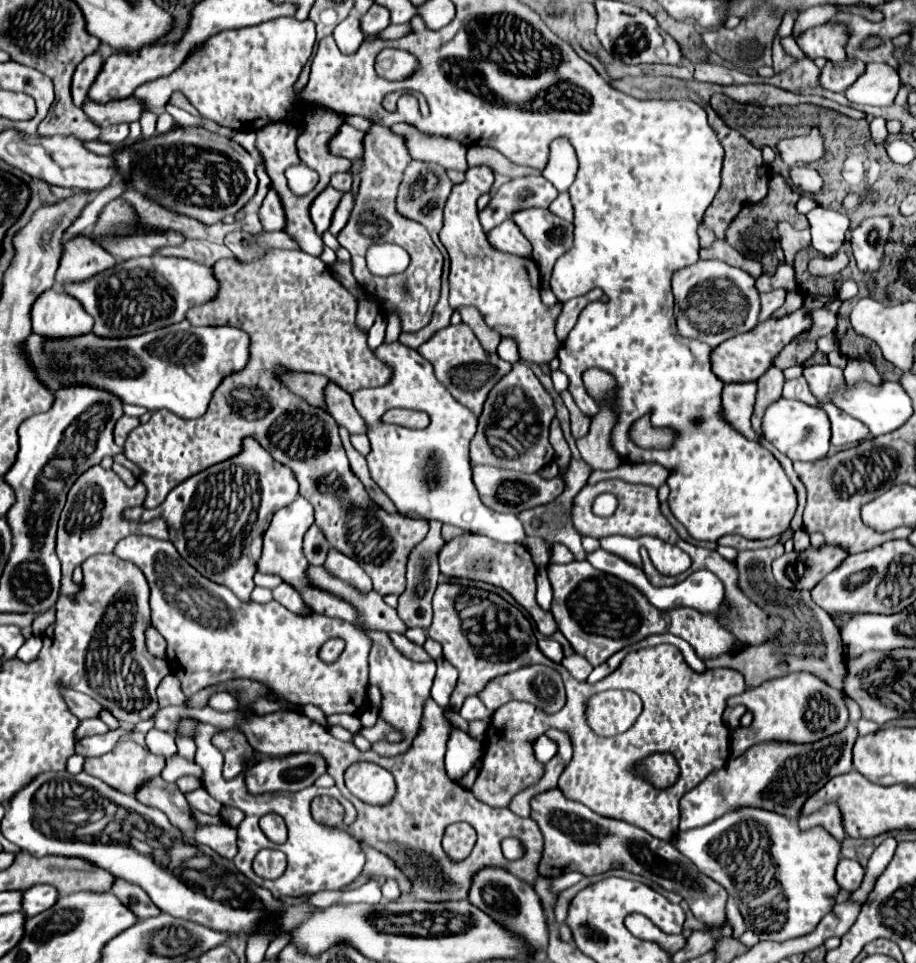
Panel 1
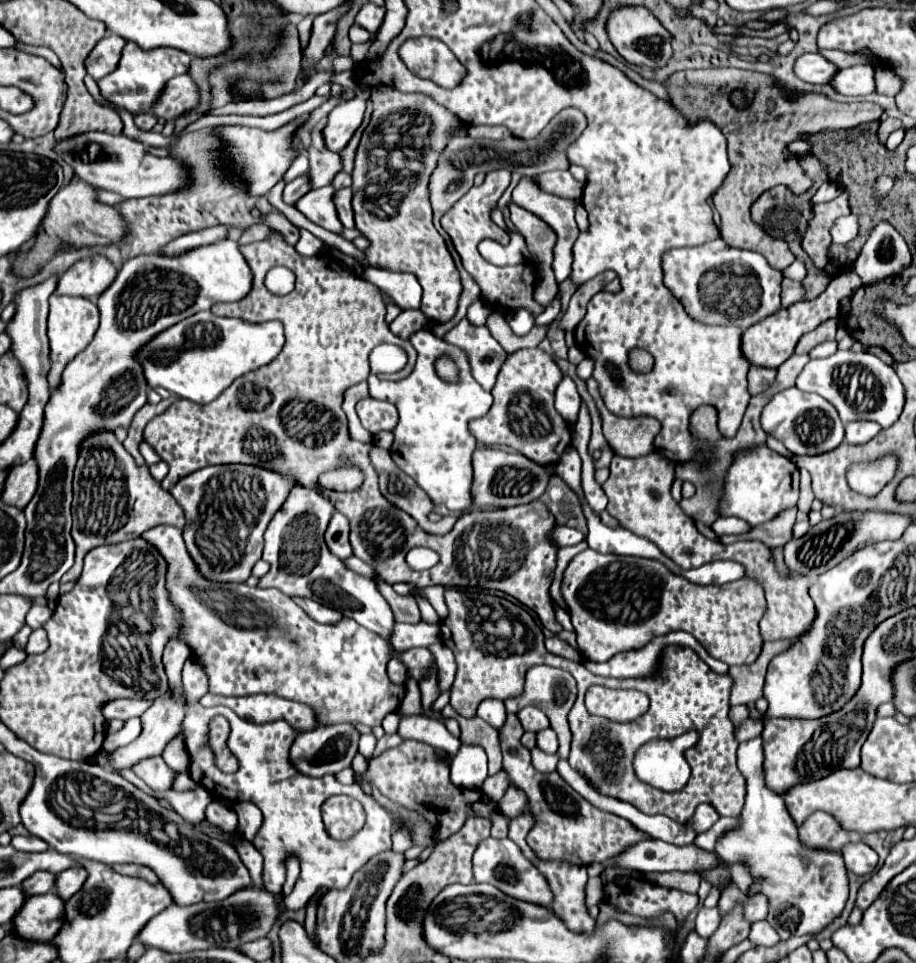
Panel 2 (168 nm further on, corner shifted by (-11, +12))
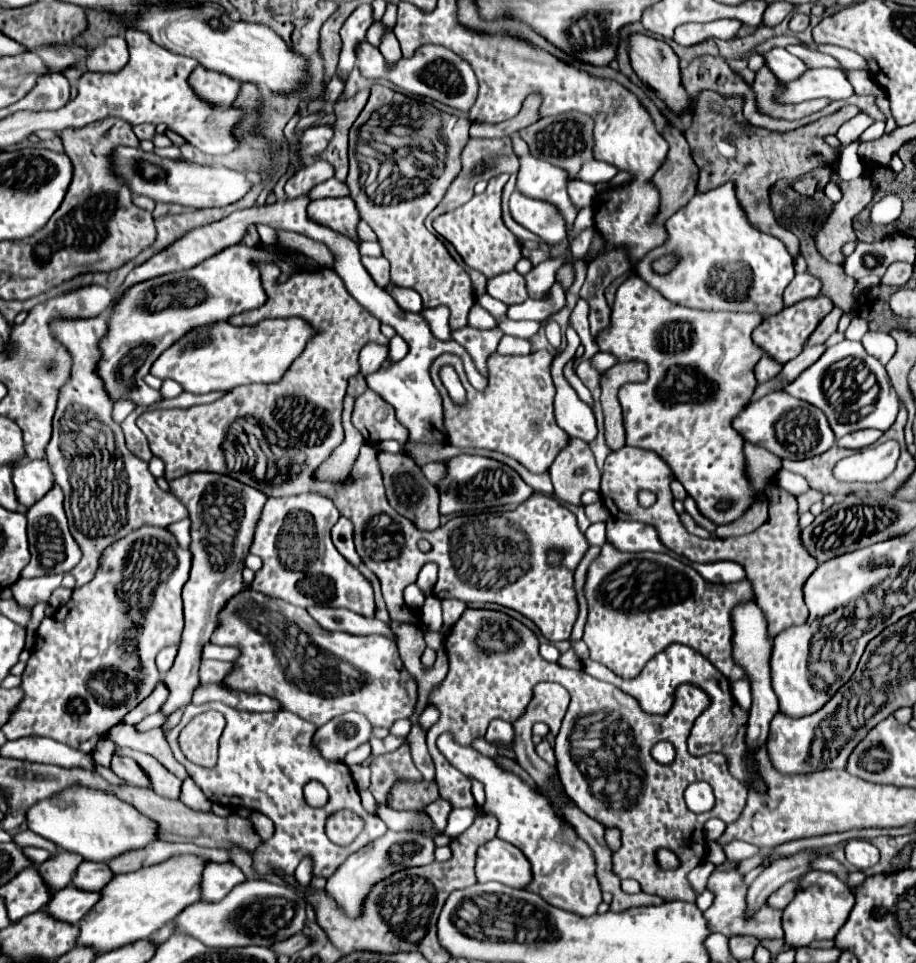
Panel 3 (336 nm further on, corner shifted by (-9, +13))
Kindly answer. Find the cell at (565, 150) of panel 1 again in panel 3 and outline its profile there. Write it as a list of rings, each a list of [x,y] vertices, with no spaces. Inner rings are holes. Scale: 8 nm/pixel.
[[[589,160],[581,166],[577,178],[583,182],[589,182],[589,184],[603,184],[603,182],[607,184],[615,174],[617,174],[615,166],[605,164],[605,162],[597,162],[597,160]]]

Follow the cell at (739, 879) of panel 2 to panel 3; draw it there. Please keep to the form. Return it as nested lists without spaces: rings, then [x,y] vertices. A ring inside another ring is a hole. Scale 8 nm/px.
[[[739,840],[729,842],[727,846],[723,846],[723,850],[725,850],[729,862],[741,862],[741,860],[747,860],[747,858],[751,858],[751,856],[755,856],[759,852],[757,846],[745,844],[745,842],[739,842]]]

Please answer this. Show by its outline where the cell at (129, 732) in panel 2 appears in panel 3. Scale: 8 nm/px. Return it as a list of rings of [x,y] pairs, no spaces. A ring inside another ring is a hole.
[[[157,712],[157,714],[153,714],[153,716],[143,718],[143,722],[135,726],[135,730],[137,730],[137,732],[147,732],[147,730],[151,730],[151,728],[163,726],[163,722],[165,722],[165,716],[163,716],[161,712]]]

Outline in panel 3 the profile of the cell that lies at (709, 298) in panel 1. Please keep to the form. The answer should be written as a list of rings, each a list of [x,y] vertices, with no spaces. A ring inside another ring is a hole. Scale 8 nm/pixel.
[[[727,182],[705,194],[697,192],[665,226],[669,230],[669,240],[653,248],[635,270],[667,300],[695,310],[757,312],[761,316],[777,314],[783,308],[783,290],[795,276],[793,258],[781,240],[749,226],[735,198],[733,184]],[[667,254],[679,256],[679,262],[671,272],[657,274],[653,262]]]

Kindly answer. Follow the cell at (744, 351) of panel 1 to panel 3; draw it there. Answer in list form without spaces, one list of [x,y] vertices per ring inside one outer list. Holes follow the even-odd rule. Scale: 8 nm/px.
[[[825,296],[801,300],[801,302],[793,304],[793,306],[783,308],[783,310],[777,312],[775,316],[763,318],[763,322],[753,330],[751,338],[753,338],[753,342],[755,342],[769,358],[785,364],[785,362],[793,360],[793,358],[801,352],[801,348],[803,348],[805,340],[809,338],[809,334],[817,328],[817,324],[821,322],[821,318],[825,318],[825,314],[831,312],[831,308],[833,308],[833,302],[829,302],[829,298],[825,298]]]

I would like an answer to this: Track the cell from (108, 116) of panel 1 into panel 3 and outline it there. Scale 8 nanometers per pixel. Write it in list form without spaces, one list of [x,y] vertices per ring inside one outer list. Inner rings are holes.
[[[197,66],[193,70],[193,74],[189,76],[189,84],[193,88],[193,92],[207,104],[211,106],[229,106],[237,92],[239,92],[239,82],[225,76],[225,74],[217,74],[211,70],[205,70],[203,66]]]

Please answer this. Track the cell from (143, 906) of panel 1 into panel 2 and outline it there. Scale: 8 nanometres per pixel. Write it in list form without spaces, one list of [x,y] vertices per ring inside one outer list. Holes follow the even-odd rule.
[[[113,865],[113,869],[121,875],[129,875],[129,877],[141,877],[141,879],[147,879],[149,883],[157,883],[157,877],[155,873],[145,867],[145,865]]]

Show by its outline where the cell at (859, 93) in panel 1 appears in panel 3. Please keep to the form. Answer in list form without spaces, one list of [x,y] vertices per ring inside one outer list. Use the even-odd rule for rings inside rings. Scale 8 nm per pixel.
[[[817,68],[805,72],[793,82],[783,82],[785,90],[779,96],[781,102],[805,102],[813,98],[845,100],[853,96],[853,86],[847,74],[839,68]]]

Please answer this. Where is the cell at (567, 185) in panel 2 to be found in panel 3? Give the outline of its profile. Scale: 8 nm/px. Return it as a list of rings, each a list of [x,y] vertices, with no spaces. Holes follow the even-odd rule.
[[[569,182],[567,190],[569,190],[573,204],[579,208],[583,208],[585,204],[591,204],[591,198],[595,196],[595,186],[587,182]]]

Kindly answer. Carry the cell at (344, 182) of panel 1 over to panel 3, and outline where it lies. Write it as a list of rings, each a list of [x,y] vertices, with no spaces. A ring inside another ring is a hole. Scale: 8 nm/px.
[[[329,178],[321,184],[317,184],[311,192],[309,192],[311,200],[317,200],[317,198],[327,198],[327,196],[349,196],[349,190],[347,190],[347,184],[345,182],[339,182],[337,178]]]

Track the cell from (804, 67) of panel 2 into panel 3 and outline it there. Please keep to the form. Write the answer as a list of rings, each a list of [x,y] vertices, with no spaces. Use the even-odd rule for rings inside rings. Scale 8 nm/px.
[[[773,48],[771,52],[765,54],[765,60],[769,70],[773,70],[773,74],[777,74],[777,78],[783,82],[791,82],[799,78],[803,72],[807,72],[805,62],[791,56],[785,48]]]

